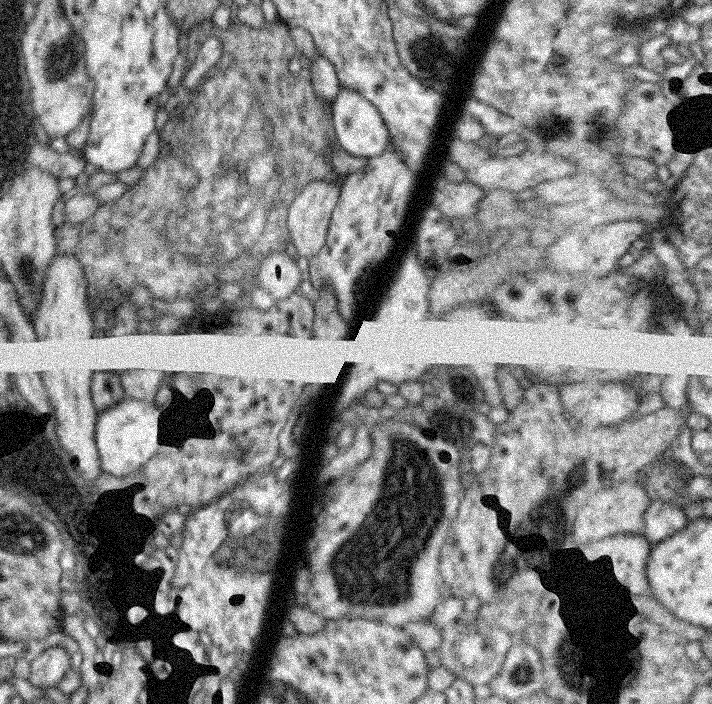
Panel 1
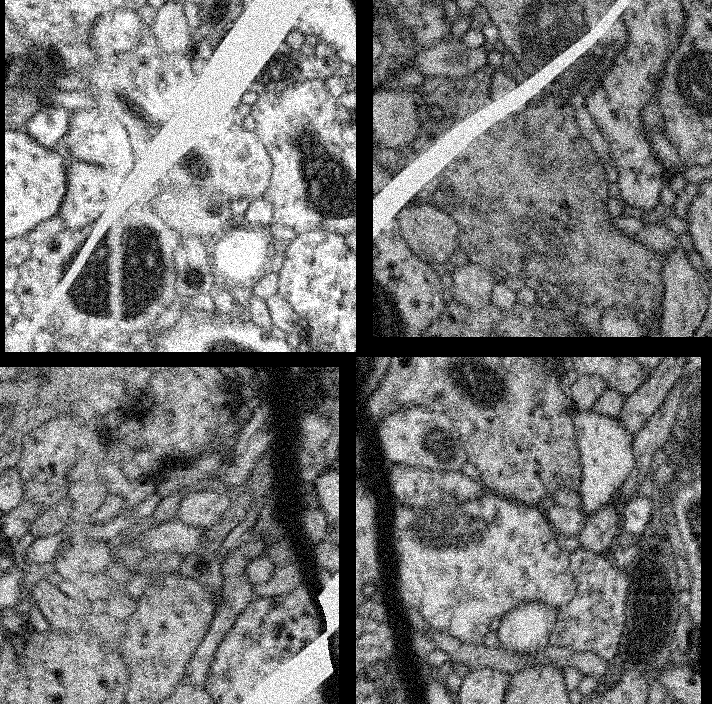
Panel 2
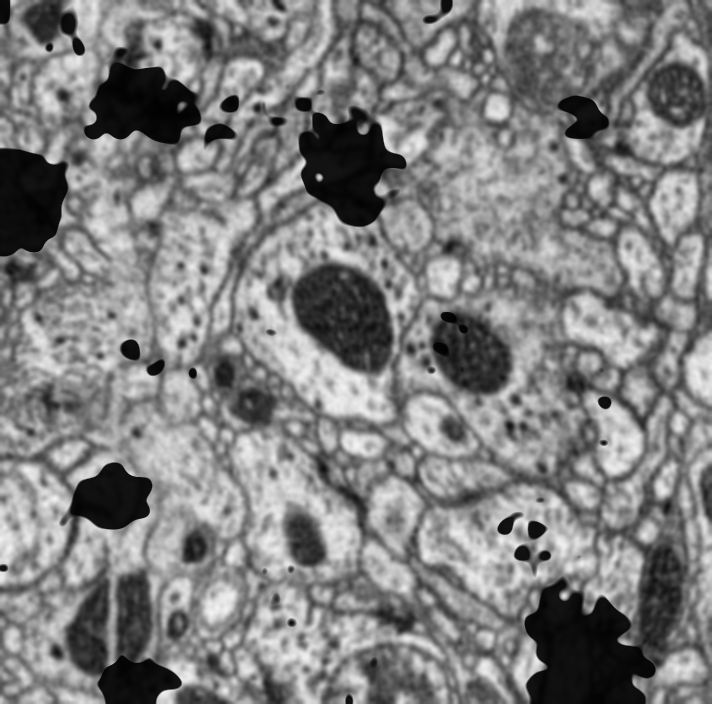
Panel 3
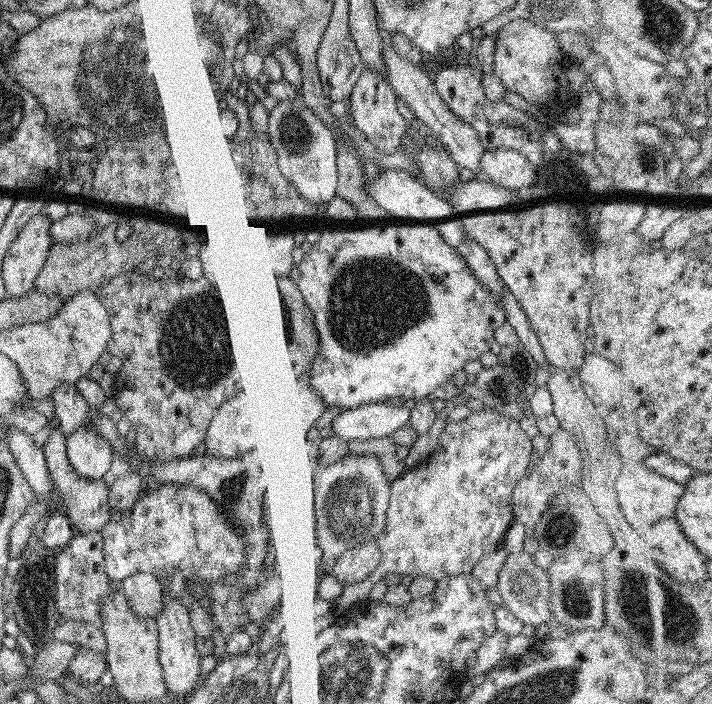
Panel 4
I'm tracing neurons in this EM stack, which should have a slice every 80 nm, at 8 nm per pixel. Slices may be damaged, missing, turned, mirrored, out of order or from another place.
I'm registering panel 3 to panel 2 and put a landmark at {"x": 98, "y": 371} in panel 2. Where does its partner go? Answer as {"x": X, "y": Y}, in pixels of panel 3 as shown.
{"x": 89, "y": 12}

